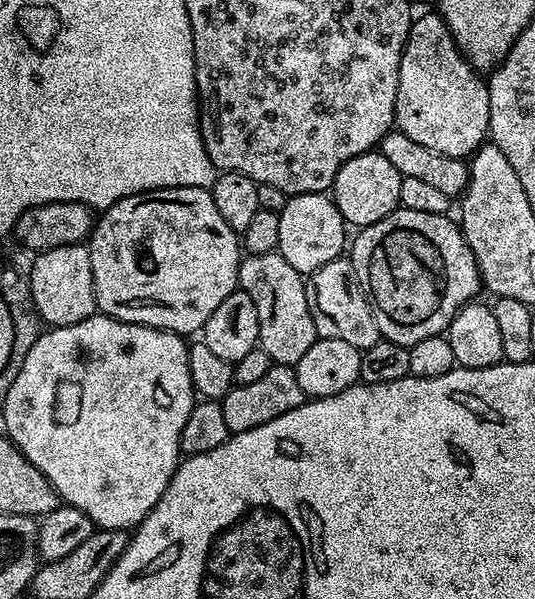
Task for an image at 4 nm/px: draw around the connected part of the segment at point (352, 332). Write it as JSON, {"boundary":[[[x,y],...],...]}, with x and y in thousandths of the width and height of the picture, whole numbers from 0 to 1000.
{"boundary":[[[652,431],[622,432],[613,442],[591,449],[572,466],[576,489],[576,516],[583,523],[583,536],[591,543],[591,556],[598,566],[650,569],[665,584],[686,586],[708,569],[707,544],[695,529],[692,504],[669,477],[665,449]]]}

